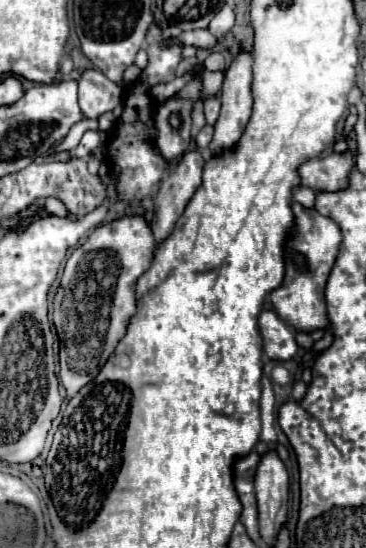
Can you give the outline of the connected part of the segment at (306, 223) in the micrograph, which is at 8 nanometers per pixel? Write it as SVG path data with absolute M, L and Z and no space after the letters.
M294 203L292 209L296 217L296 227L286 243L286 277L284 277L284 285L270 293L270 299L274 303L278 317L284 323L294 327L294 331L312 333L316 329L328 327L324 287L326 287L330 269L334 267L334 261L342 243L342 234L338 225L329 217L316 212L316 219L314 219L310 217L311 212L304 209L300 203Z

